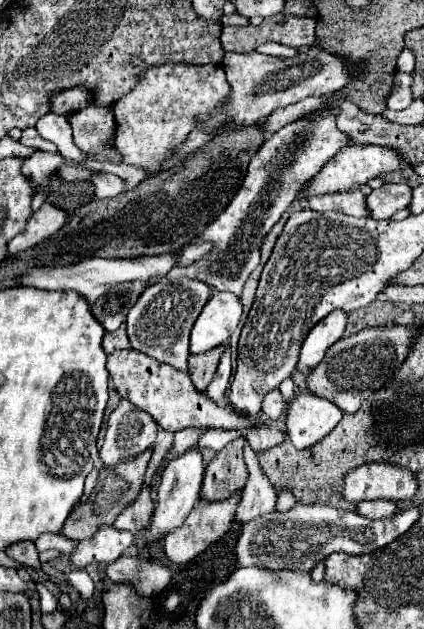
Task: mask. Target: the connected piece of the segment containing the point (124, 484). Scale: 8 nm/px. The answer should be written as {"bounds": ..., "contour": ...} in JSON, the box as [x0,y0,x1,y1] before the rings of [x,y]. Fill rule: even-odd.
{"bounds":[62,468,144,542],"contour":[[[102,468],[100,474],[98,474],[98,480],[96,480],[96,488],[90,496],[88,502],[80,502],[70,518],[66,520],[64,524],[64,530],[62,530],[62,536],[66,538],[72,538],[76,542],[80,540],[86,540],[86,538],[92,538],[92,534],[96,534],[96,530],[100,526],[112,526],[114,520],[118,518],[118,514],[134,502],[134,498],[140,494],[140,488],[142,488],[142,480],[144,476],[122,476],[118,472],[118,468]]]}

